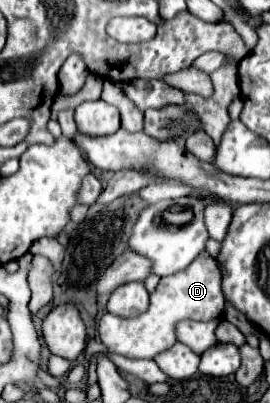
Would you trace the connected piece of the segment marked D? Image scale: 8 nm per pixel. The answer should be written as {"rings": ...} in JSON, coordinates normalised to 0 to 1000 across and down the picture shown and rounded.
{"rings":[[[759,620],[707,650],[707,660],[678,665],[678,675],[656,675],[641,685],[619,685],[619,690],[596,690],[581,720],[559,730],[559,759],[544,774],[530,774],[522,784],[500,784],[500,789],[441,789],[441,784],[419,784],[419,779],[381,779],[374,794],[367,794],[367,834],[381,824],[381,854],[396,864],[396,873],[411,878],[448,878],[448,883],[470,883],[470,888],[574,888],[589,873],[633,864],[648,849],[656,849],[656,834],[648,834],[648,804],[663,794],[796,794],[796,789],[819,789],[826,784],[826,764],[833,764],[833,749],[826,749],[826,725],[819,725],[819,670],[811,670],[811,655],[796,650],[796,640],[781,640]]]}

